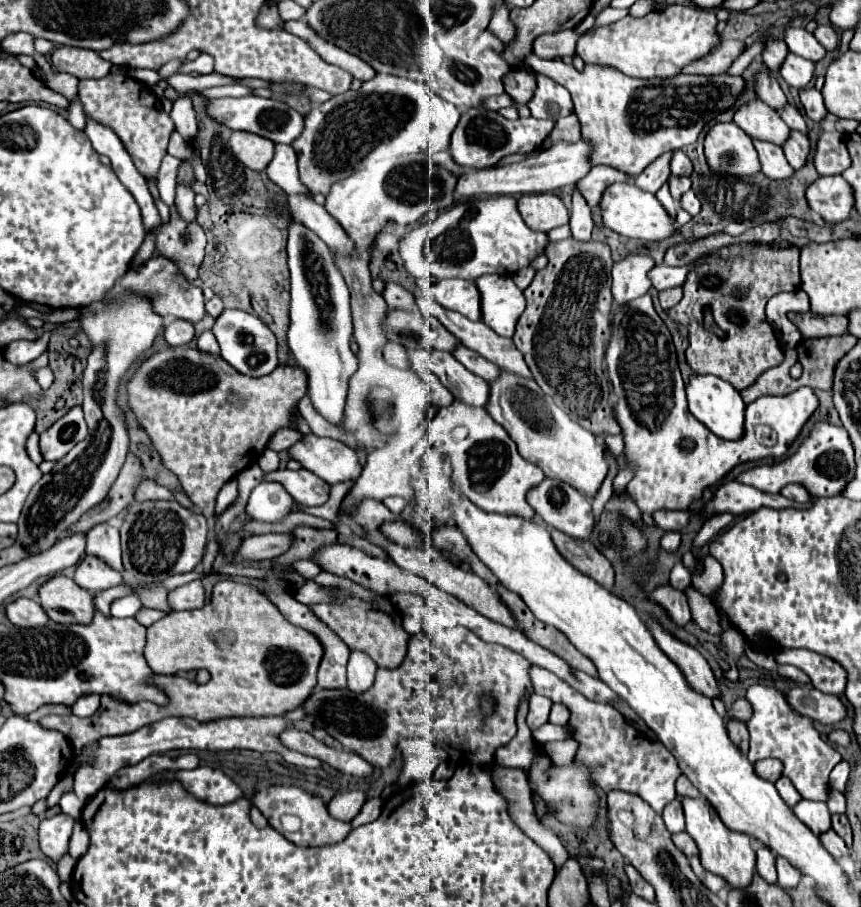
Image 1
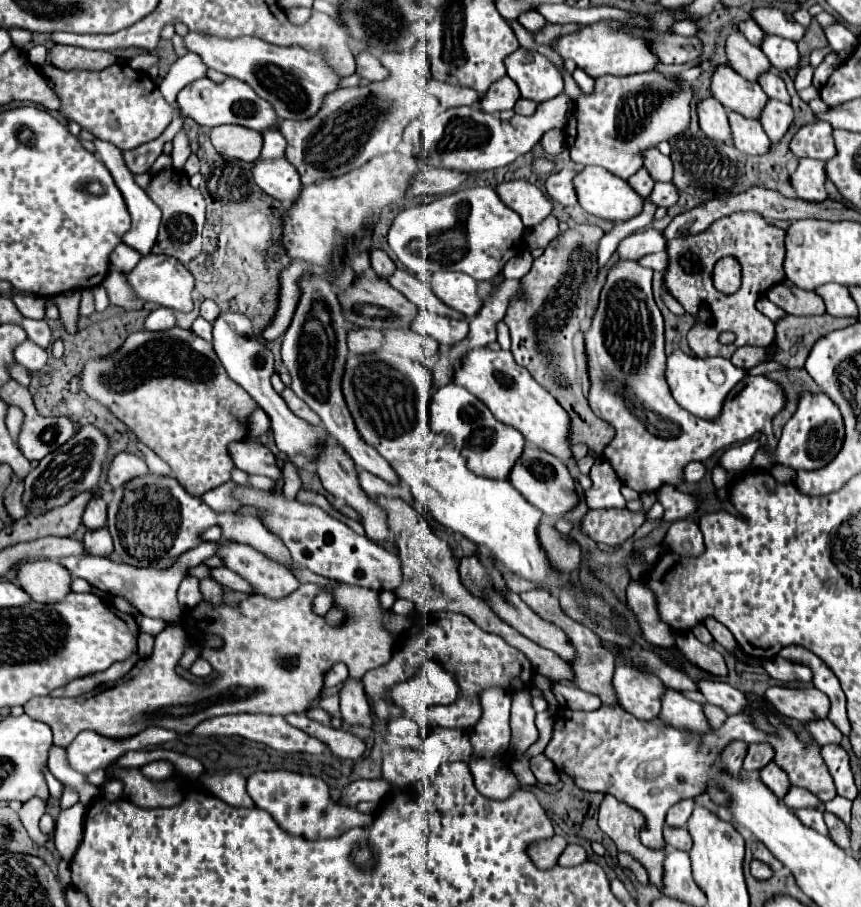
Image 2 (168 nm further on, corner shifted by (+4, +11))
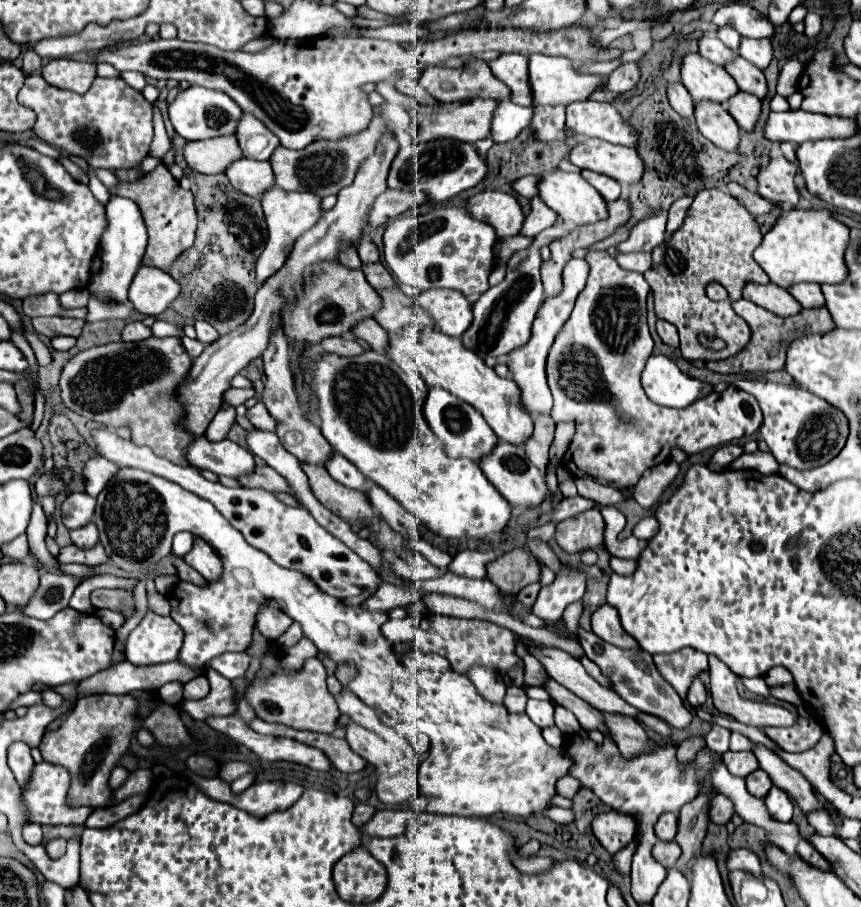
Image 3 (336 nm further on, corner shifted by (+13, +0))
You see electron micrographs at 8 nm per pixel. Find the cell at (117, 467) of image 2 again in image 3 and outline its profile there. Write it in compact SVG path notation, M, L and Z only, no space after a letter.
M92 457L84 469L82 469L82 475L84 475L84 481L86 481L86 493L96 497L108 483L108 479L118 471L118 465L104 459L104 457Z

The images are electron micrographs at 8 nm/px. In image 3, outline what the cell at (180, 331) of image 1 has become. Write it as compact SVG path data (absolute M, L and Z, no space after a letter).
M128 323L122 329L122 341L136 343L136 341L144 341L148 337L152 337L152 333L150 333L150 329L144 323Z

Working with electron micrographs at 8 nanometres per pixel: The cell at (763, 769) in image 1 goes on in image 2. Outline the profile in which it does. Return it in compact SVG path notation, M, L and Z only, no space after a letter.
M751 744L743 762L745 772L759 772L773 760L773 748L769 744Z

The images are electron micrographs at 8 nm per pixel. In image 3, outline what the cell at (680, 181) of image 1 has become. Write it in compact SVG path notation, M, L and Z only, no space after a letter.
M586 139L568 151L568 161L580 169L612 177L620 185L636 183L644 173L644 163L634 149L614 145L604 139Z

